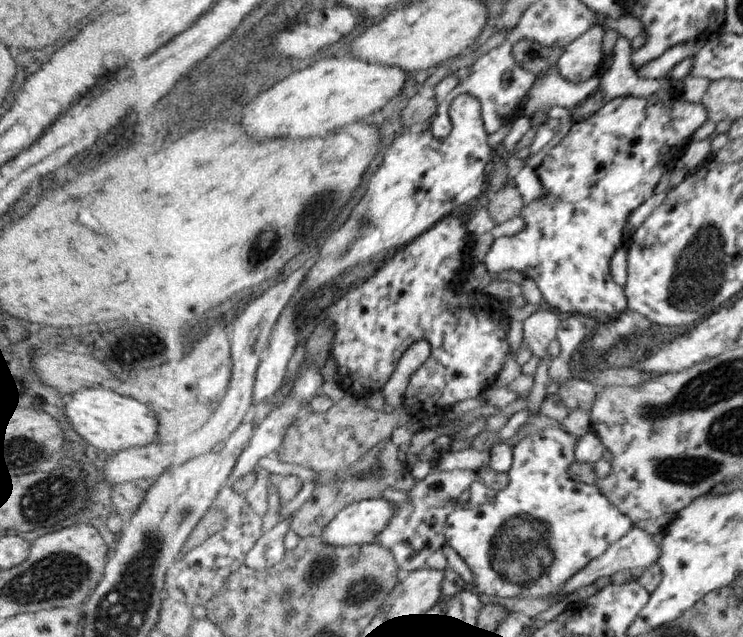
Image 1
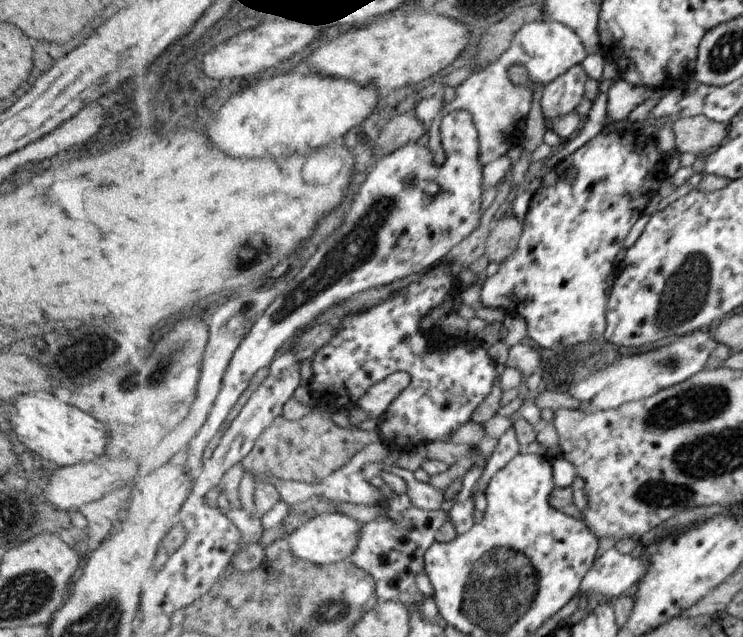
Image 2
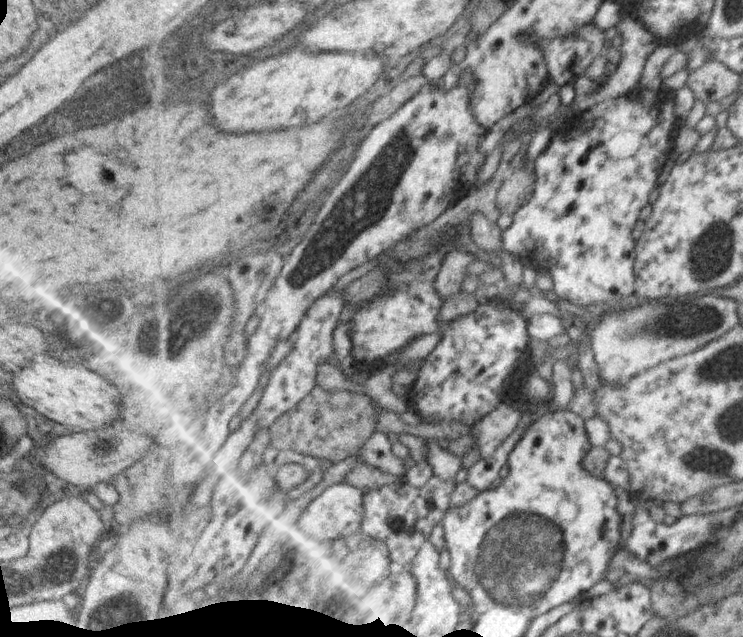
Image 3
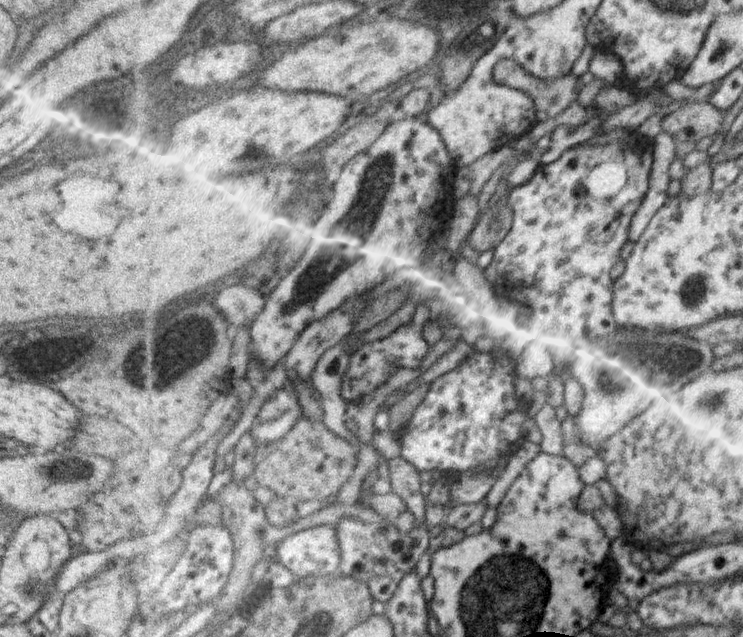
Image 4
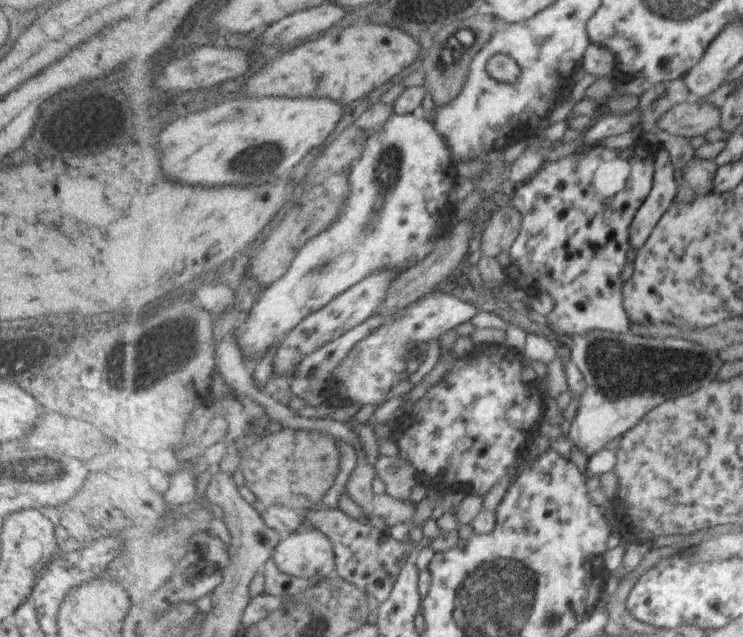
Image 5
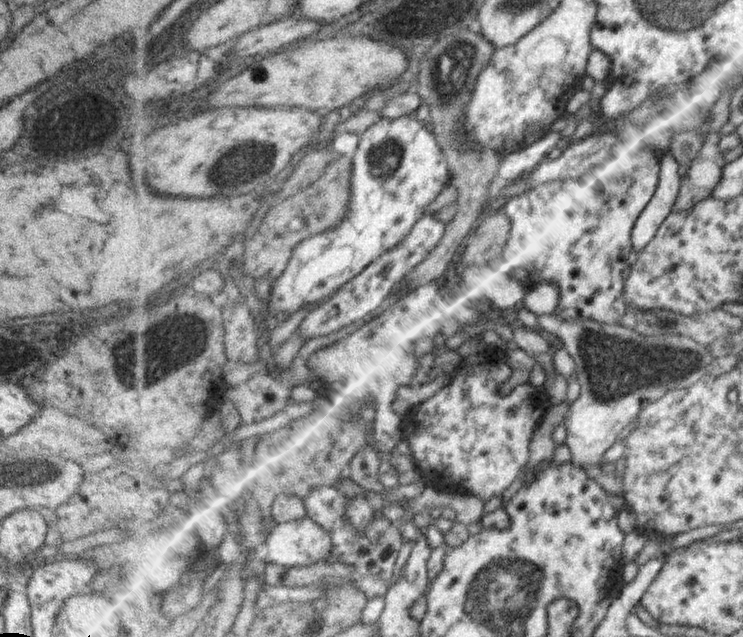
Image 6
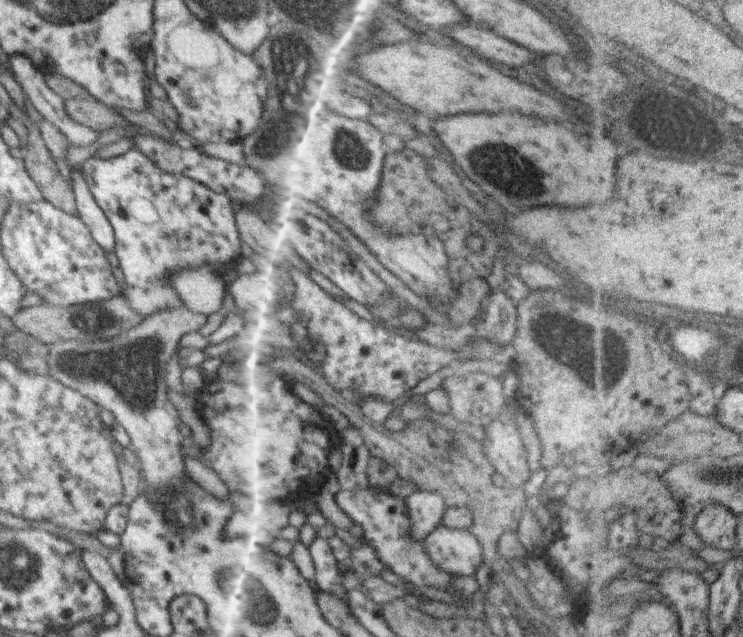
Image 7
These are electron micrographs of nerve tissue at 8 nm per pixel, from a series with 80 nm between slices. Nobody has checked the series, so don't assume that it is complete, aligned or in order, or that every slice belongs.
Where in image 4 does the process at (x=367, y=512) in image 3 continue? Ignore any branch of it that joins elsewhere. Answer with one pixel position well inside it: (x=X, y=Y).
(x=383, y=569)

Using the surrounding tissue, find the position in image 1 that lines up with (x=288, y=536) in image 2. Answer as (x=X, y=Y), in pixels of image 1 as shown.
(x=312, y=528)

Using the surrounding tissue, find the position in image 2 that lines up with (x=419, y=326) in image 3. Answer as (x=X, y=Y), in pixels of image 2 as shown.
(x=392, y=365)

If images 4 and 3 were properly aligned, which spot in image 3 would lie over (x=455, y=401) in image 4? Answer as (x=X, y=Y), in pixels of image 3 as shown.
(x=469, y=359)

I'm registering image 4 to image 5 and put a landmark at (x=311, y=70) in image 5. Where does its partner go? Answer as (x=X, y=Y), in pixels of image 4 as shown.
(x=301, y=70)

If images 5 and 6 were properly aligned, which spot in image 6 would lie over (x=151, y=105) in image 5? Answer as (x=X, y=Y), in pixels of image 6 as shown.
(x=149, y=108)

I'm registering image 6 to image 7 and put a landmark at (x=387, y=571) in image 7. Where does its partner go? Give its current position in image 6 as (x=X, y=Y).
(x=358, y=563)

